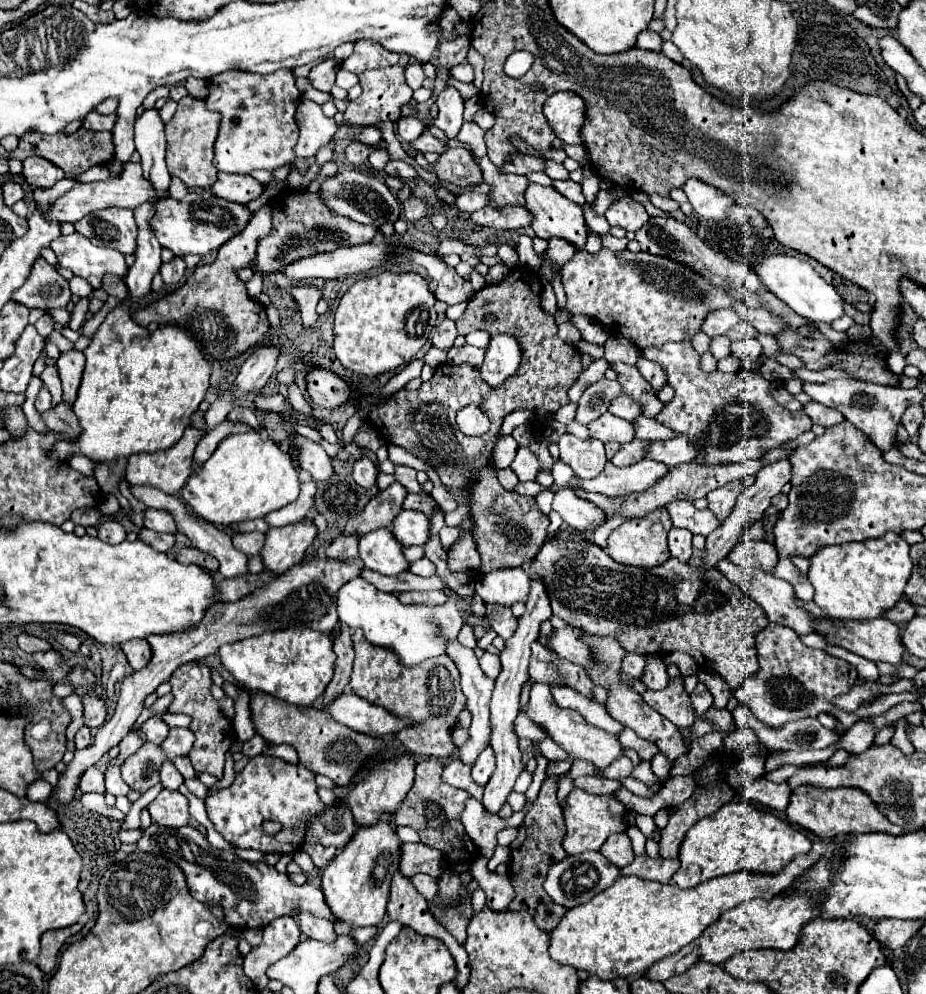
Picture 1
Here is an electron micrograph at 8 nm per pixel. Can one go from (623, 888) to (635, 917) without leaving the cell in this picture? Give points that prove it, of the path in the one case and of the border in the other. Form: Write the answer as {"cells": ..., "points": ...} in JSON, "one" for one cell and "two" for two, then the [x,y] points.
{"cells":"one","points":[[628,895],[635,899],[633,910]]}

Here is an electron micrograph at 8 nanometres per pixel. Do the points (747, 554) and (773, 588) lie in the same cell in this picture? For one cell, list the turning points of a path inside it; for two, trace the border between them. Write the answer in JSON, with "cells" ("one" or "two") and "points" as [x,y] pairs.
{"cells":"two","points":[[727,558],[730,561],[732,561],[732,563],[735,563],[740,567],[761,568],[761,570],[764,570],[765,572],[771,574]]}

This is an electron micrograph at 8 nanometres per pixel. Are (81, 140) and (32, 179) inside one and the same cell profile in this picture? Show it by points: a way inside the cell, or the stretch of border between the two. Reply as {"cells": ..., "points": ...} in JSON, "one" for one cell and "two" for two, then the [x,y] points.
{"cells":"two","points":[[23,162],[31,156],[49,159],[55,166],[61,167],[65,171],[65,178]]}

